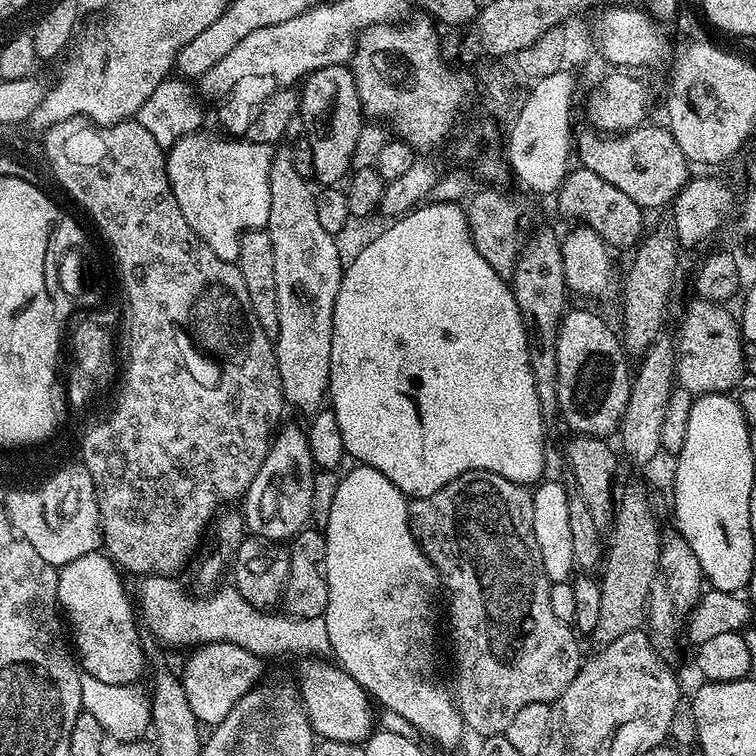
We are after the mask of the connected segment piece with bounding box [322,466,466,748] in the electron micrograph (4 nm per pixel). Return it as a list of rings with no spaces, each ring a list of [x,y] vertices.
[[[363,466],[352,467],[356,468],[352,468],[348,473],[340,476],[338,494],[334,494],[334,503],[330,506],[328,522],[322,528],[326,546],[322,571],[328,587],[328,601],[323,617],[326,622],[326,634],[330,634],[331,655],[334,657],[335,663],[339,664],[346,674],[350,674],[350,678],[354,678],[354,682],[358,682],[358,686],[362,686],[381,709],[394,714],[402,714],[402,718],[406,718],[406,722],[410,726],[414,726],[417,734],[433,740],[438,747],[456,748],[460,744],[460,739],[466,736],[464,719],[456,709],[453,693],[449,689],[447,692],[436,681],[436,588],[438,592],[436,568],[426,558],[426,554],[420,549],[420,541],[412,533],[412,521],[408,518],[409,497],[400,492],[398,486],[394,486],[394,482],[390,482],[390,478],[386,478],[378,470]]]

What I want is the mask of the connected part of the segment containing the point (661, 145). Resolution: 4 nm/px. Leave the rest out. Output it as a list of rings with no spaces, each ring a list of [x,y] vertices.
[[[645,122],[638,128],[632,128],[628,132],[619,134],[605,134],[599,130],[591,131],[584,132],[581,136],[579,133],[575,137],[574,152],[577,157],[580,155],[579,163],[586,170],[594,170],[594,174],[598,174],[598,178],[606,178],[606,182],[610,182],[610,186],[618,186],[618,190],[622,190],[622,194],[634,198],[634,202],[639,208],[651,210],[651,208],[660,208],[663,204],[671,205],[675,201],[676,195],[688,185],[689,162],[682,154],[682,150],[678,150],[678,142],[674,142],[667,127],[655,128],[651,122]]]

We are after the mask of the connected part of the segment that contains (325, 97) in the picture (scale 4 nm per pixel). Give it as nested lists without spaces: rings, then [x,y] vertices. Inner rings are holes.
[[[331,64],[314,70],[309,76],[304,77],[299,95],[299,115],[308,119],[307,135],[312,141],[314,154],[312,171],[315,179],[320,179],[319,183],[324,186],[339,185],[352,172],[354,150],[358,146],[366,123],[351,67]]]

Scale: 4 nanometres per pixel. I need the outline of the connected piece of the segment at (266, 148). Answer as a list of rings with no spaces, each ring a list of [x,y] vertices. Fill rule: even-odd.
[[[201,130],[193,132],[190,136],[183,136],[173,148],[167,149],[166,159],[168,162],[170,190],[178,202],[178,210],[182,210],[182,215],[186,218],[186,222],[190,222],[190,230],[194,230],[194,234],[198,234],[198,238],[202,238],[202,242],[206,242],[206,246],[210,246],[210,250],[214,250],[214,254],[218,254],[218,258],[235,262],[238,258],[238,250],[245,232],[267,229],[268,219],[270,218],[270,168],[272,166],[274,148],[271,144],[259,144],[247,138],[208,140],[206,132]]]

